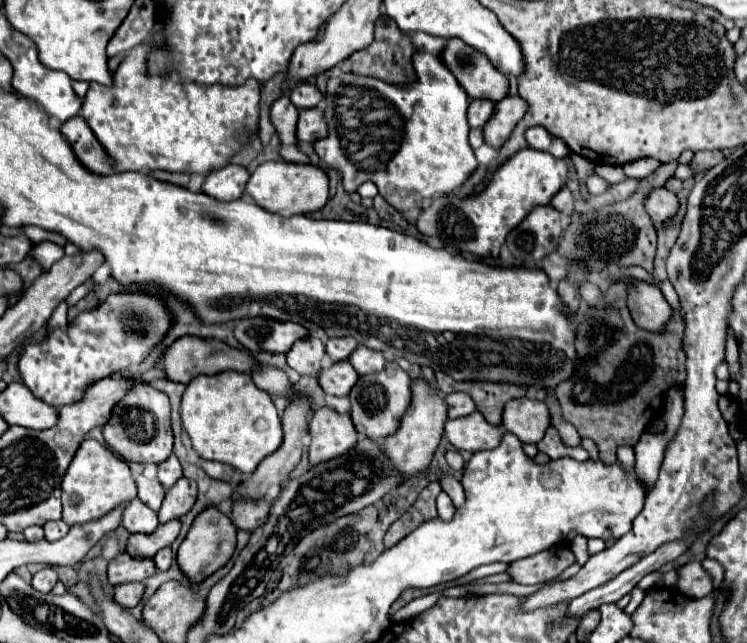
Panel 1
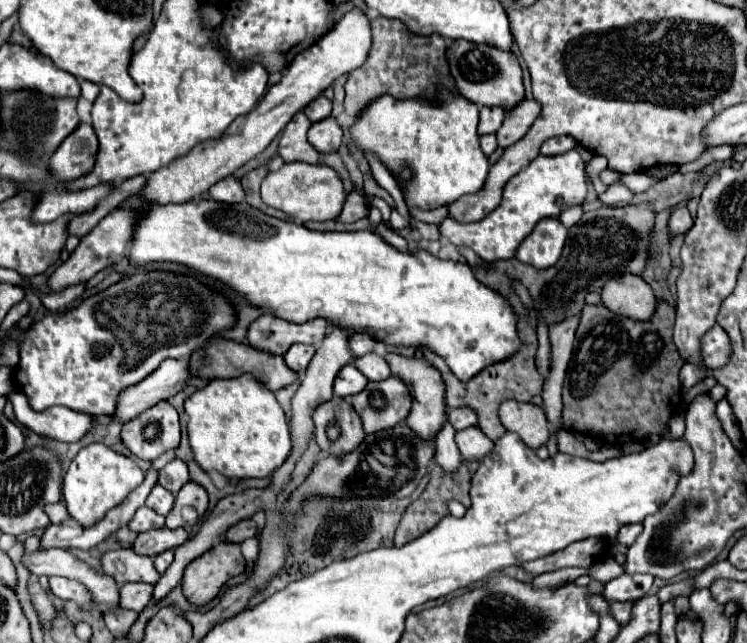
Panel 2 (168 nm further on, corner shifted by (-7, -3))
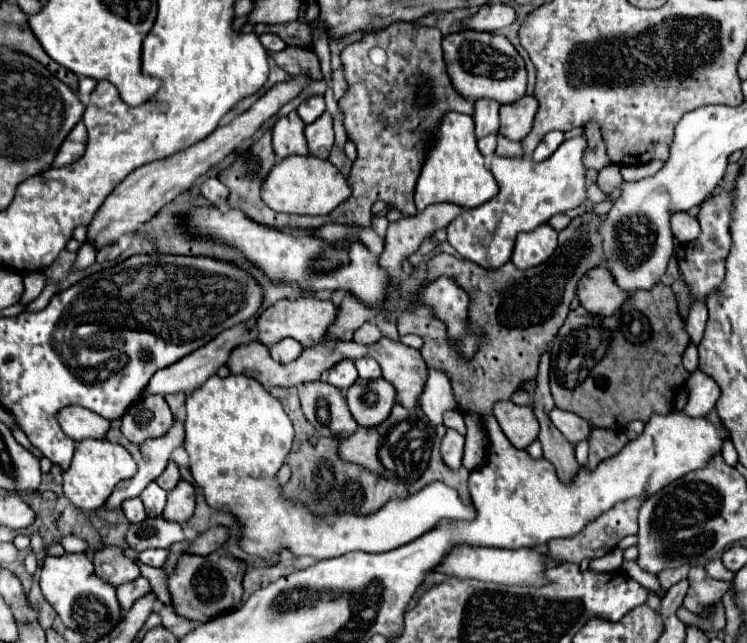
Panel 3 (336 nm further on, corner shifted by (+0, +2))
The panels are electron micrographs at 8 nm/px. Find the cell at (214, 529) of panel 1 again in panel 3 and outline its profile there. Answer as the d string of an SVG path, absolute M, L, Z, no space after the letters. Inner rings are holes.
M183 554L167 578L167 588L171 594L173 608L179 616L191 622L207 622L241 602L243 594L243 574L247 566L235 558L219 558L219 556L191 556Z

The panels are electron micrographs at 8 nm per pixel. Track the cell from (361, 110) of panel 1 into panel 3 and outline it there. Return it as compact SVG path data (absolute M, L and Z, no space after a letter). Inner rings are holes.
M449 112L439 124L439 136L427 152L423 172L415 188L415 206L425 210L431 204L451 202L461 208L481 206L485 200L491 200L499 192L499 184L493 174L483 164L483 154L477 148L473 118L459 112Z

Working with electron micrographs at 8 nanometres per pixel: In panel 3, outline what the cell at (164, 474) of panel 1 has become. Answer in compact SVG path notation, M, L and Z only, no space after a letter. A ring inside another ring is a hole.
M169 462L167 464L167 468L165 468L165 472L155 480L163 490L173 490L175 486L177 486L177 482L181 480L181 476L179 476L179 470L177 470L177 466L175 466L175 462Z

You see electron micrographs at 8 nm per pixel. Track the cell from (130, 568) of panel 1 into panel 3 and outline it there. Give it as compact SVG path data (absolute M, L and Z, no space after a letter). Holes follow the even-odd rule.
M117 546L99 548L93 554L93 564L95 564L95 574L113 586L121 586L139 576L137 564L129 560L123 554L123 550Z

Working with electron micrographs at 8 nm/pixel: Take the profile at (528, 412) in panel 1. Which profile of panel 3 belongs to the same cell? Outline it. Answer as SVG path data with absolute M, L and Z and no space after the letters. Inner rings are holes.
M505 400L495 404L493 414L503 434L509 438L509 442L515 448L525 450L533 440L537 440L539 422L529 406L517 406L511 400Z

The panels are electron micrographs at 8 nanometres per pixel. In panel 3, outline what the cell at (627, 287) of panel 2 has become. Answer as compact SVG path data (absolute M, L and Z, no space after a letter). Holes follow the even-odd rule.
M597 266L591 268L591 272L583 276L583 280L579 280L577 298L579 304L587 308L587 312L599 316L611 316L611 312L615 312L625 300L629 300L627 292L623 292L611 278L613 276L609 274L607 268Z

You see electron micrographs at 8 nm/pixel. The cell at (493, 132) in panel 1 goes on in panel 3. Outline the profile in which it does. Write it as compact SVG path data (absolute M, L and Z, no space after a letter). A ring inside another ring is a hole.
M529 94L513 104L501 106L499 134L503 134L509 140L515 140L515 142L523 140L533 128L533 118L537 114L537 106L539 106L539 102L535 100L535 96L529 96Z

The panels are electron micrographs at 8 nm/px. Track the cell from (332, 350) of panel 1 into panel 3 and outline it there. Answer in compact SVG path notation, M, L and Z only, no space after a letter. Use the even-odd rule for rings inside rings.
M365 322L353 336L353 340L359 342L359 344L373 344L379 338L381 338L381 332L379 332L379 328L373 322Z

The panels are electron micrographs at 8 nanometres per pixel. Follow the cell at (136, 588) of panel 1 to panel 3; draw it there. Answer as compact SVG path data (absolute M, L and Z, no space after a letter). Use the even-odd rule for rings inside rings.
M143 576L119 586L117 598L119 598L123 612L127 612L127 608L131 608L131 604L135 604L135 600L139 600L139 596L145 596L147 592L151 592L151 586L149 586L149 580Z

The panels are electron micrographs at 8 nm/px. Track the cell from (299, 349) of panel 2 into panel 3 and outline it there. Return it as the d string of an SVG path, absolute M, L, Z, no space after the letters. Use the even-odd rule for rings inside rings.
M283 338L281 342L269 346L269 352L277 362L287 364L287 362L293 362L295 356L299 356L303 352L303 346L293 338Z

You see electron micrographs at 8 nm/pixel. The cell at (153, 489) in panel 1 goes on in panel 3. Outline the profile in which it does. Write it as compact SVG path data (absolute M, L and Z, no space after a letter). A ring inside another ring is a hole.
M151 482L143 492L141 492L141 500L145 504L145 512L147 516L161 516L163 508L165 508L165 498L167 498L167 492L157 484L157 482Z

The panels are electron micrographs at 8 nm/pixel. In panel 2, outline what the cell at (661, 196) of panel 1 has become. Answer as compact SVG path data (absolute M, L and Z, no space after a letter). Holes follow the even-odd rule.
M678 205L672 213L670 213L670 219L668 219L668 229L672 233L686 233L690 227L692 227L692 217L690 217L690 211L684 207L684 205Z

